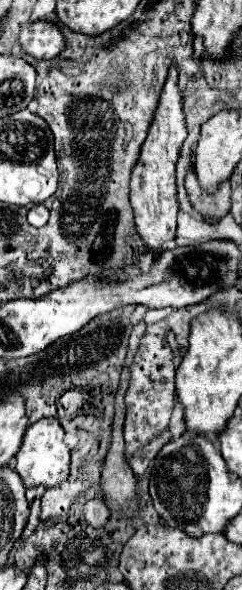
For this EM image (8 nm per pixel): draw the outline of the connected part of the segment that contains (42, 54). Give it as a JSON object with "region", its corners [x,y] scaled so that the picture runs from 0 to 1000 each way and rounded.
{"region":[[[207,36],[107,39],[107,46],[91,46],[83,53],[74,73],[91,86],[107,93],[132,93],[140,100],[223,100],[273,80],[264,59]]]}

